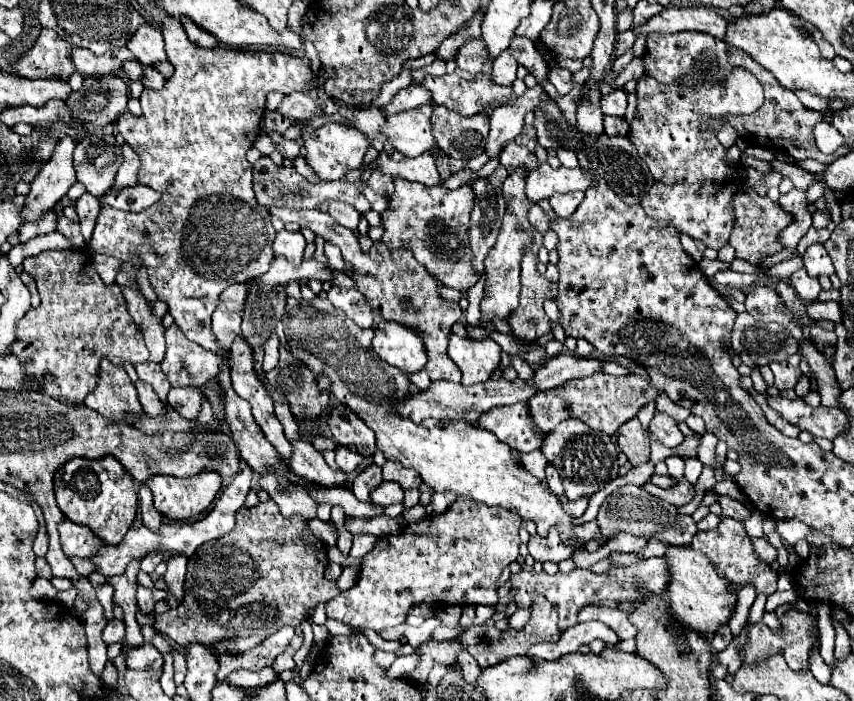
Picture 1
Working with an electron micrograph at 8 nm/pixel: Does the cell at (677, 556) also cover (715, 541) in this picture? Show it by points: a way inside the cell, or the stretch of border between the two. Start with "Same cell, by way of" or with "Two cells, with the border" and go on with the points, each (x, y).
Two cells, with the border (691, 546), (692, 549), (702, 551), (714, 563), (718, 573), (731, 582), (731, 590), (737, 592)

